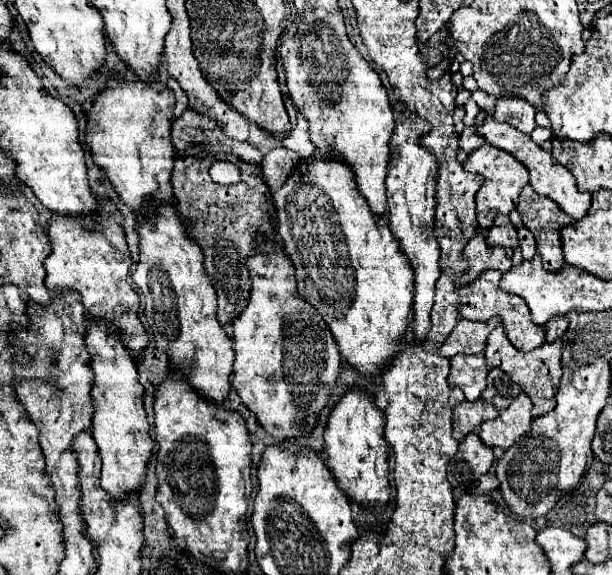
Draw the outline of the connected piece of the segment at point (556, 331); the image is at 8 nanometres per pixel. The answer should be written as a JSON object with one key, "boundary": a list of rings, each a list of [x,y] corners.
{"boundary":[[[558,317],[558,319],[550,319],[550,323],[546,325],[546,341],[554,341],[556,337],[562,337],[568,329],[568,321]]]}

